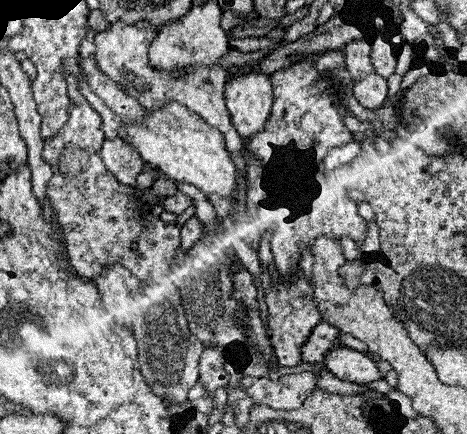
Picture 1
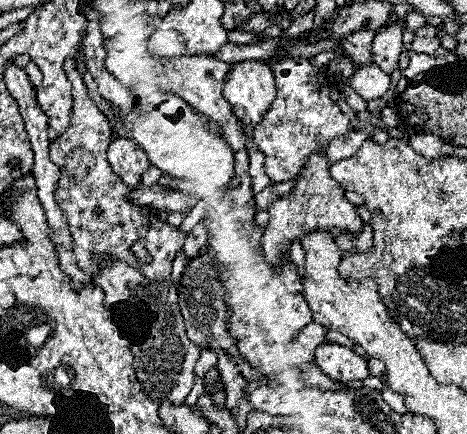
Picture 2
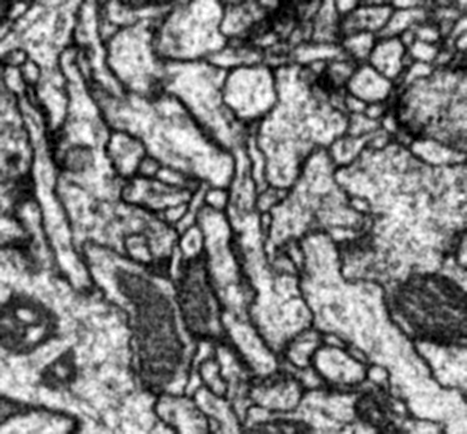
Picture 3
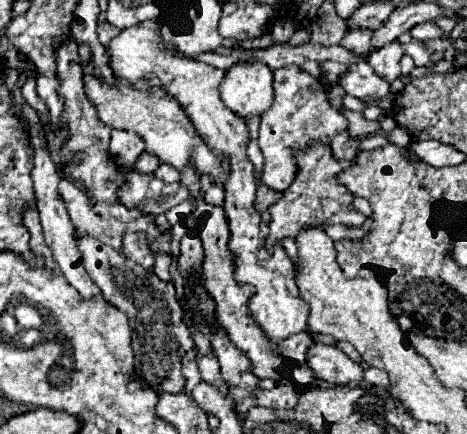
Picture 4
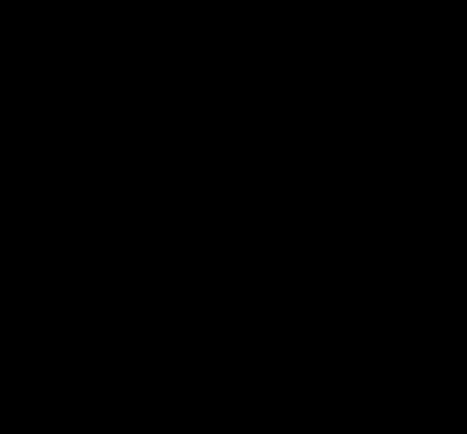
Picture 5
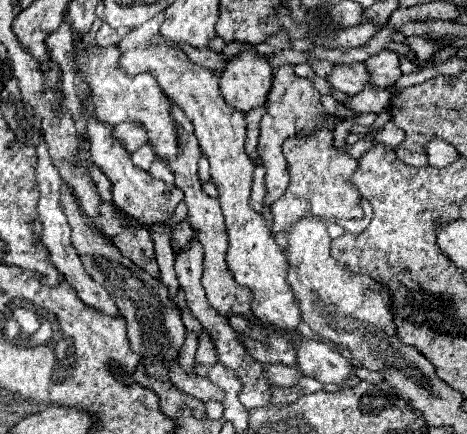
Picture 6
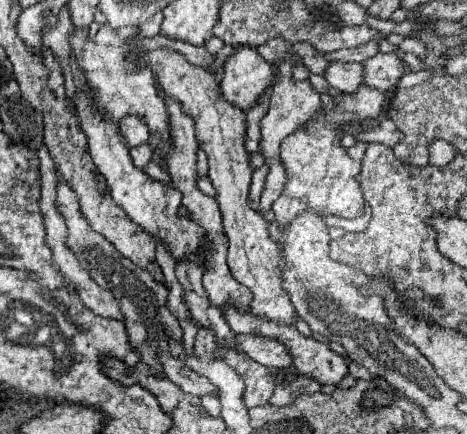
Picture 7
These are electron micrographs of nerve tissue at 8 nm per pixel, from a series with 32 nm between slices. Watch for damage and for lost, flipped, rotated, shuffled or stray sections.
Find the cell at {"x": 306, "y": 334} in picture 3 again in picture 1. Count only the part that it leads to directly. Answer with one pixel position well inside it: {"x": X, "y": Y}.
{"x": 325, "y": 337}

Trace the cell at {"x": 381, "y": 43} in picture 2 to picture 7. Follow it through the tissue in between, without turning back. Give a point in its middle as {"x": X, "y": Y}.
{"x": 384, "y": 71}

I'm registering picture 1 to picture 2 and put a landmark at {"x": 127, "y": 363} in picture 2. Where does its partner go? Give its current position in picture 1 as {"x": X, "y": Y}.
{"x": 129, "y": 356}

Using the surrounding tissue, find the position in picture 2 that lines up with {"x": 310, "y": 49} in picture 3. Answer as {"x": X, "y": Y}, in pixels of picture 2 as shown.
{"x": 308, "y": 45}

